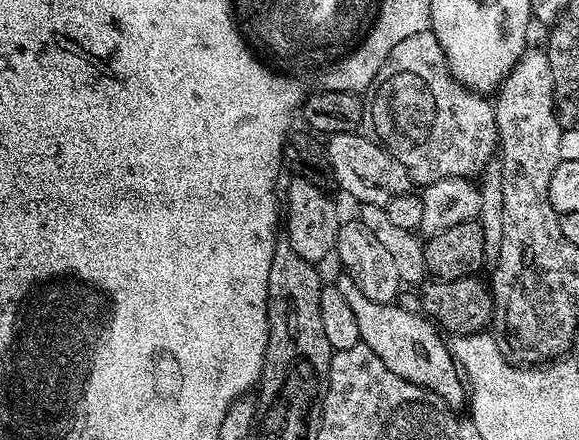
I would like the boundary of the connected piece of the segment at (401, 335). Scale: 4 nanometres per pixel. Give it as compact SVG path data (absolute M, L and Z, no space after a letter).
M337 274L334 285L338 292L342 292L346 304L350 304L350 309L354 311L361 343L370 348L370 352L374 352L374 356L378 356L378 360L382 360L382 364L389 366L398 376L402 376L408 382L425 386L427 390L438 395L449 408L460 408L463 402L465 405L466 382L457 367L456 359L452 356L445 335L423 313L415 314L396 302L366 300L366 296L362 296L358 289L358 284L354 284L354 280L350 280L348 274Z

